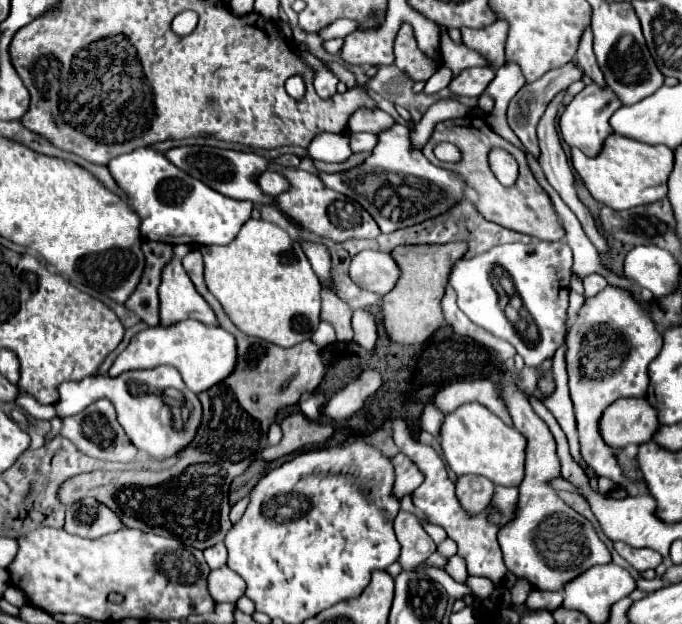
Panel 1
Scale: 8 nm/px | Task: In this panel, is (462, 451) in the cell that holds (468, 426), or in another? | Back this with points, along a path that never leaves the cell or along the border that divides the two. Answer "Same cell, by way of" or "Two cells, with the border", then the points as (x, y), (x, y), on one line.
Same cell, by way of (472, 437)

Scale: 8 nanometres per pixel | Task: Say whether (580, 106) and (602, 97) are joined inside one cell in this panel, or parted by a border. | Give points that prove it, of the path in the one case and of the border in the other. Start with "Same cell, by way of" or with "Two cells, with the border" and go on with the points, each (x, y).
Same cell, by way of (591, 103)

